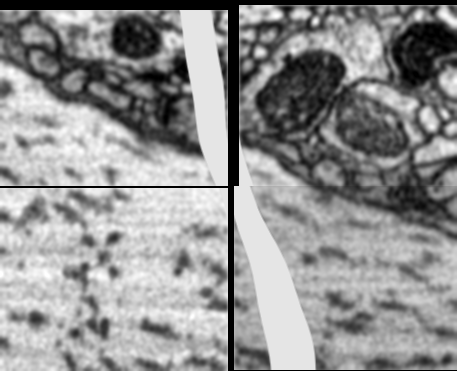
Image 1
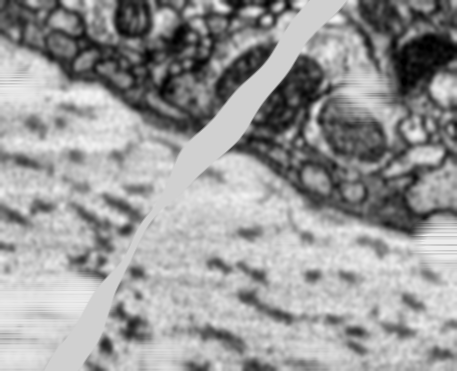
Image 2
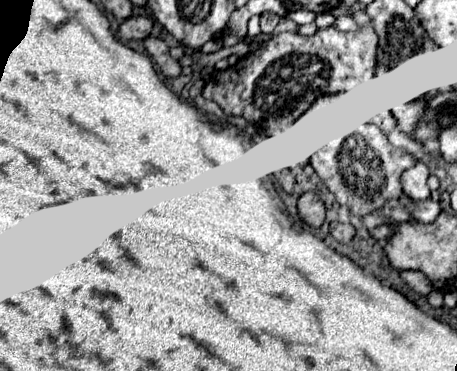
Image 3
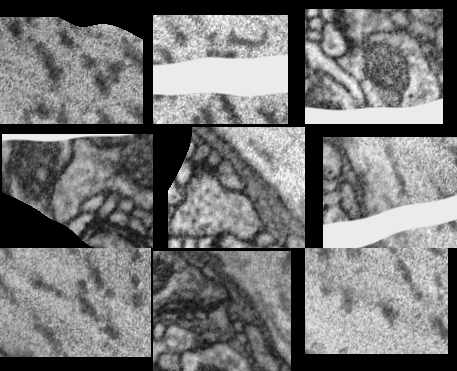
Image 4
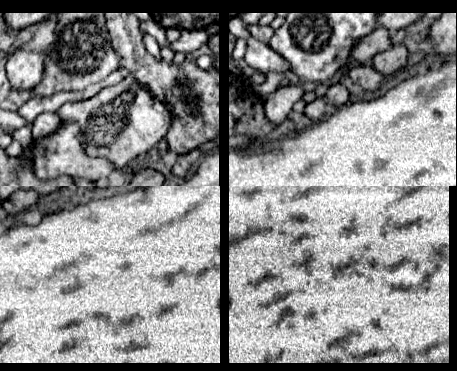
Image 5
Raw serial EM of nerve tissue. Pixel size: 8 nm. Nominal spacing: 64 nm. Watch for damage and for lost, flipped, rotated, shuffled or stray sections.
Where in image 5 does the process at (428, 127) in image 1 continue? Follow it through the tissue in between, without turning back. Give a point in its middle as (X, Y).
(44, 124)

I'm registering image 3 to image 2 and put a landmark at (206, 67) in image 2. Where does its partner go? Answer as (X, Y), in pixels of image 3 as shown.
(248, 66)

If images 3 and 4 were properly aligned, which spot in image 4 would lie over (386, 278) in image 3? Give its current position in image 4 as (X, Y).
(258, 183)

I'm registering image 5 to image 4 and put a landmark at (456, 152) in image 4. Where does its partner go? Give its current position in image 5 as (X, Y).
(256, 233)

